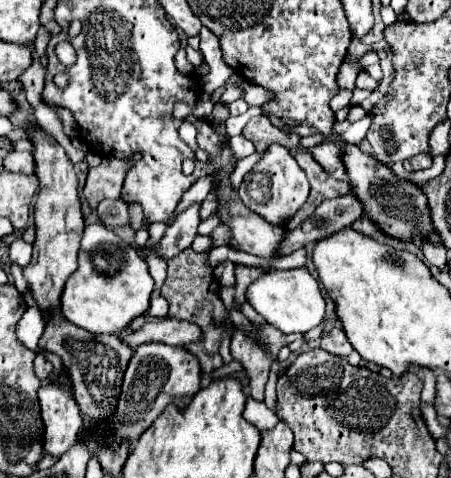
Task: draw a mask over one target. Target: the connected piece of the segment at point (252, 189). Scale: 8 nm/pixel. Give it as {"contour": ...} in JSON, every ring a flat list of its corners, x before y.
{"contour":[[270,144,262,160,244,176,238,196,248,208,252,208,256,214,266,218,268,222,284,226,288,224,290,216,294,216,294,212,306,202,308,180,288,148,284,148,282,144]]}

